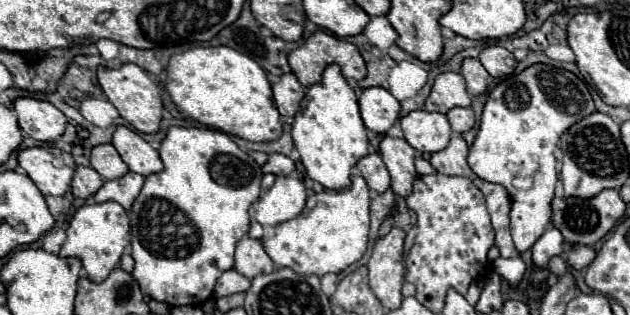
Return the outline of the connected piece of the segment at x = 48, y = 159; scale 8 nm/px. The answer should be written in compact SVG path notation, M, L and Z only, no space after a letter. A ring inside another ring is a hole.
M57 147L21 149L17 161L43 195L63 195L76 169L72 154Z

